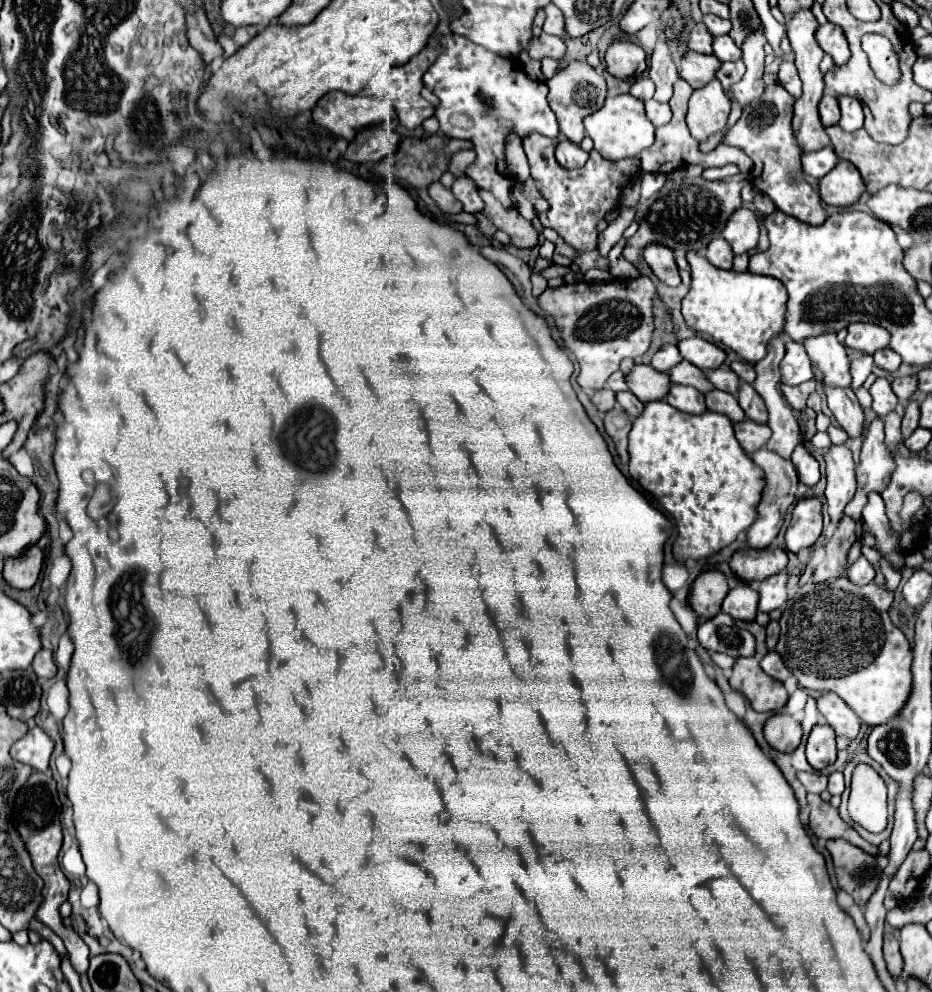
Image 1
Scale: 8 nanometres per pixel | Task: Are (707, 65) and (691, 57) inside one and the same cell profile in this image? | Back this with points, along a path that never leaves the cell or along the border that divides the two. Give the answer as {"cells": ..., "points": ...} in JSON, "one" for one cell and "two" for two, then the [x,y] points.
{"cells":"one","points":[[699,59]]}

